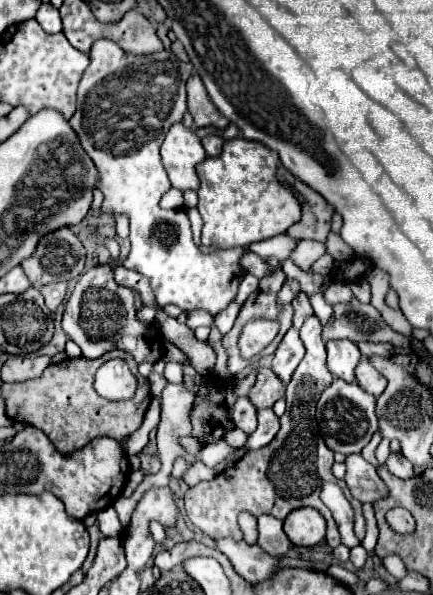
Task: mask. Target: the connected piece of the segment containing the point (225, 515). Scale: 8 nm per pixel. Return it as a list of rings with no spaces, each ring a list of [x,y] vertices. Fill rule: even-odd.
[[[311,317],[307,319],[307,323],[303,323],[301,341],[307,353],[295,369],[291,383],[287,385],[287,411],[281,417],[281,429],[275,439],[263,449],[247,451],[233,467],[219,473],[213,481],[191,487],[185,495],[187,517],[211,539],[231,537],[235,541],[241,541],[243,533],[237,523],[241,511],[247,511],[253,517],[273,515],[283,521],[297,507],[313,507],[327,521],[327,543],[331,547],[337,547],[341,543],[335,519],[319,499],[321,485],[325,481],[337,483],[337,477],[331,473],[331,467],[335,463],[333,451],[323,443],[323,437],[315,423],[315,399],[319,399],[323,387],[333,381],[333,375],[325,367],[325,343],[321,339],[321,323],[317,317]]]

